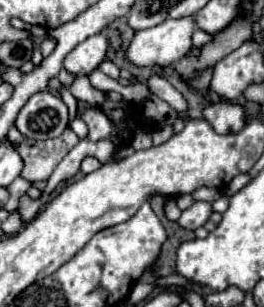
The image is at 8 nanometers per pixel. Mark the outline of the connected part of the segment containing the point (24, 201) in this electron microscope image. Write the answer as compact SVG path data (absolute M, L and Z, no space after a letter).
M42 193L42 197L38 197L36 201L30 199L28 195L22 195L22 199L20 199L20 209L18 209L22 223L30 223L30 221L38 215L38 211L44 207L46 201L48 201L48 193Z

